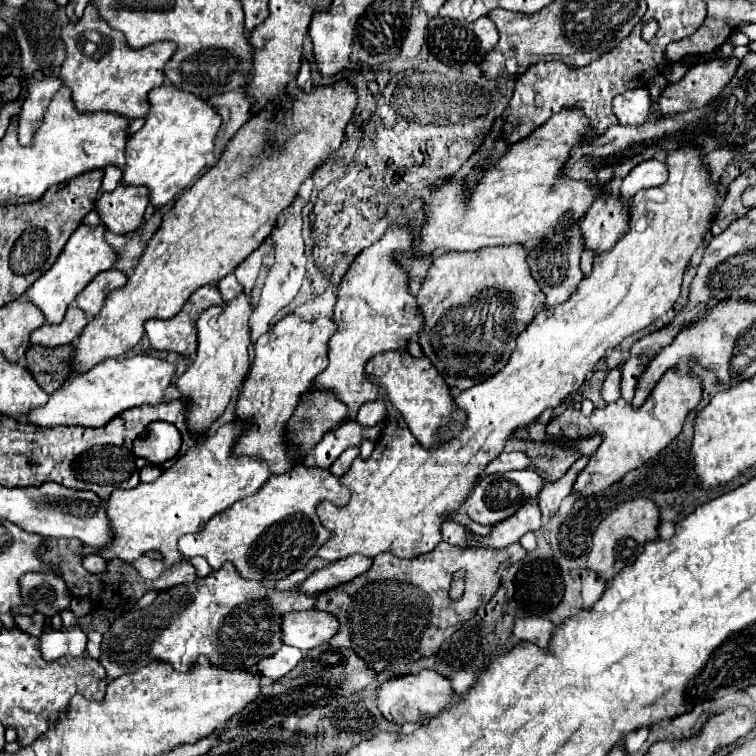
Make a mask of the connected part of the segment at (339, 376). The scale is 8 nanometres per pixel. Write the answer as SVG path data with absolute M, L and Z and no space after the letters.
M408 225L388 227L384 237L362 253L358 253L346 271L338 303L334 307L334 321L338 331L328 345L330 365L314 383L322 389L332 389L348 405L348 419L356 419L358 409L380 395L380 387L366 377L366 363L384 351L408 351L408 341L418 341L424 329L424 317L416 305L416 297L408 289L408 271L398 265L396 253L404 253L414 245L414 233Z

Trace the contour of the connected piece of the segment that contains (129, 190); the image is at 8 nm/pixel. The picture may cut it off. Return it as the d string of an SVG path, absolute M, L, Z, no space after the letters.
M118 185L112 193L100 193L96 209L108 231L132 233L144 225L144 211L150 205L148 187Z

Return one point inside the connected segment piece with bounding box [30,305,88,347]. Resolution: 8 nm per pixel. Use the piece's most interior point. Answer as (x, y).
(74, 321)

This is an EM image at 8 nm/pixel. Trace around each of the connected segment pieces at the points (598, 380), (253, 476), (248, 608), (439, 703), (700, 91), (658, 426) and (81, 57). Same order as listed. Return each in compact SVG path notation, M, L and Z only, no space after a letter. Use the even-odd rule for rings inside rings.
M598 369L598 377L588 379L588 381L580 387L580 393L582 393L584 397L588 397L590 401L594 401L596 407L604 407L604 405L606 405L606 403L602 401L602 397L600 397L600 385L602 385L604 377L606 377L606 371Z
M234 419L222 427L218 427L212 435L206 437L206 441L202 441L198 447L188 449L182 457L176 459L176 463L166 469L156 481L152 483L140 483L134 489L120 489L116 493L112 493L112 499L108 499L108 519L110 525L114 529L114 543L110 547L106 547L102 551L104 559L124 559L128 561L144 579L158 579L164 575L166 569L170 569L176 563L182 563L184 557L180 557L178 551L178 539L186 533L198 533L204 529L204 525L220 511L224 511L226 507L230 507L232 503L256 495L264 483L268 483L268 479L272 477L268 465L260 465L260 459L252 459L252 457L238 457L234 455L234 445L236 439L240 439L240 435L246 433L246 429L250 427L248 421L242 419ZM148 551L160 551L162 559L152 559L146 553Z
M224 563L222 569L214 571L212 575L196 581L196 583L182 583L178 587L172 587L168 591L158 593L156 601L146 607L134 607L122 617L112 623L112 629L104 633L102 639L102 657L100 663L108 671L108 679L116 679L120 675L132 673L144 663L148 663L148 657L162 659L172 663L176 671L194 667L198 655L206 655L212 663L220 663L226 667L254 667L260 659L274 655L282 647L282 615L288 611L304 611L312 609L318 601L320 593L306 595L298 587L278 591L272 583L266 581L248 581L238 575L236 567L232 563Z
M418 671L418 673L408 673L396 679L386 681L378 689L378 707L382 715L388 721L394 723L406 723L406 721L416 721L422 723L428 717L438 715L442 709L446 709L452 703L458 703L460 697L452 691L452 685L446 677L442 677L436 671Z
M730 57L730 59L712 59L708 63L698 63L694 67L688 69L688 73L678 81L678 83L670 83L658 101L658 109L662 115L666 113L684 113L690 109L700 109L704 105L708 105L710 101L714 101L720 91L732 81L732 77L736 75L736 69L740 65L740 59Z
M670 369L664 373L660 383L654 387L652 395L648 397L648 403L644 403L642 409L632 409L630 403L618 399L614 403L608 403L604 409L594 409L592 415L582 415L580 409L574 405L568 405L558 417L552 417L546 431L548 435L564 435L570 441L576 441L580 437L588 435L602 435L602 445L598 451L590 457L588 467L578 475L574 489L582 495L594 495L612 483L620 481L628 471L644 465L648 459L656 457L668 443L682 431L686 415L698 407L702 399L702 379L698 375L680 375L676 369Z
M88 3L88 7L84 9L84 15L76 23L70 21L68 25L64 25L62 43L66 45L66 61L60 69L60 79L62 79L62 85L72 89L72 99L76 103L76 109L80 109L80 111L112 111L112 113L126 115L130 119L148 115L148 111L150 111L148 93L154 87L160 87L164 83L164 65L172 59L172 55L176 51L176 43L172 43L172 41L158 41L158 43L146 45L142 49L132 49L126 43L124 35L120 31L112 29L100 17L100 11L94 3Z

